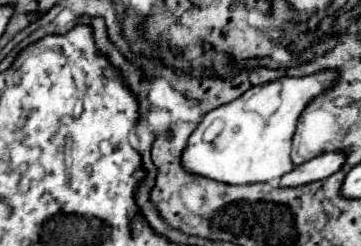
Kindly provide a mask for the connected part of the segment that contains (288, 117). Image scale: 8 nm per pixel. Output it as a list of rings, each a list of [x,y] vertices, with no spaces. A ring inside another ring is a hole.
[[[322,69],[304,77],[280,77],[248,89],[238,99],[210,111],[190,135],[182,155],[186,171],[228,185],[266,183],[294,169],[290,143],[304,107],[338,81],[338,69]]]

